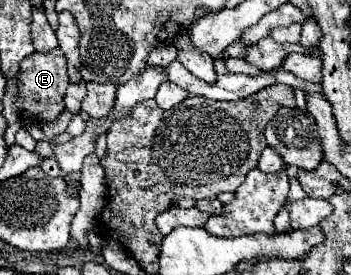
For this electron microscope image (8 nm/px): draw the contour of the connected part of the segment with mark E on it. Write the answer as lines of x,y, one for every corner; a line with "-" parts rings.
53,49
49,53
37,53
35,57
29,57
23,61
23,71
19,77
19,115
23,115
25,119
31,119
35,123
41,121
53,121
61,111
63,111
63,95
65,89
69,85
69,77
67,77
67,69
65,69
65,57
61,53
61,49

